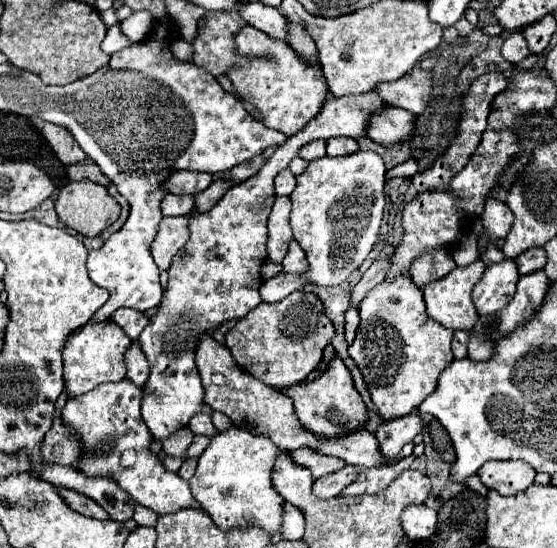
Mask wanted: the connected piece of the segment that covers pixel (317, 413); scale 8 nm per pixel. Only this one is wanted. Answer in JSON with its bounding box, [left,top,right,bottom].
[282,356,368,440]

